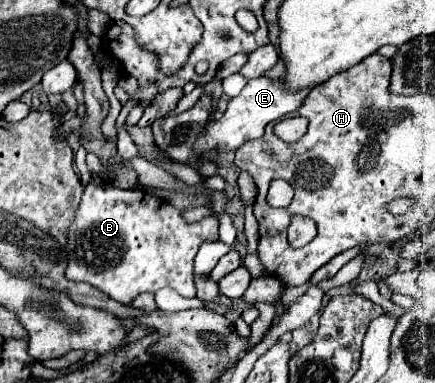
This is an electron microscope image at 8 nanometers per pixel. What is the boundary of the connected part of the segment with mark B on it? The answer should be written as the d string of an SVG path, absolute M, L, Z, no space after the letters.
M87 184L85 194L81 198L81 206L71 224L67 244L69 266L65 270L65 276L75 282L87 282L123 304L133 302L137 294L143 292L155 294L161 288L173 288L185 298L195 298L197 290L193 280L193 258L201 244L217 240L219 240L219 220L213 216L187 224L175 206L171 206L169 202L159 202L159 198L151 192L117 190L117 188L103 190L93 184Z

